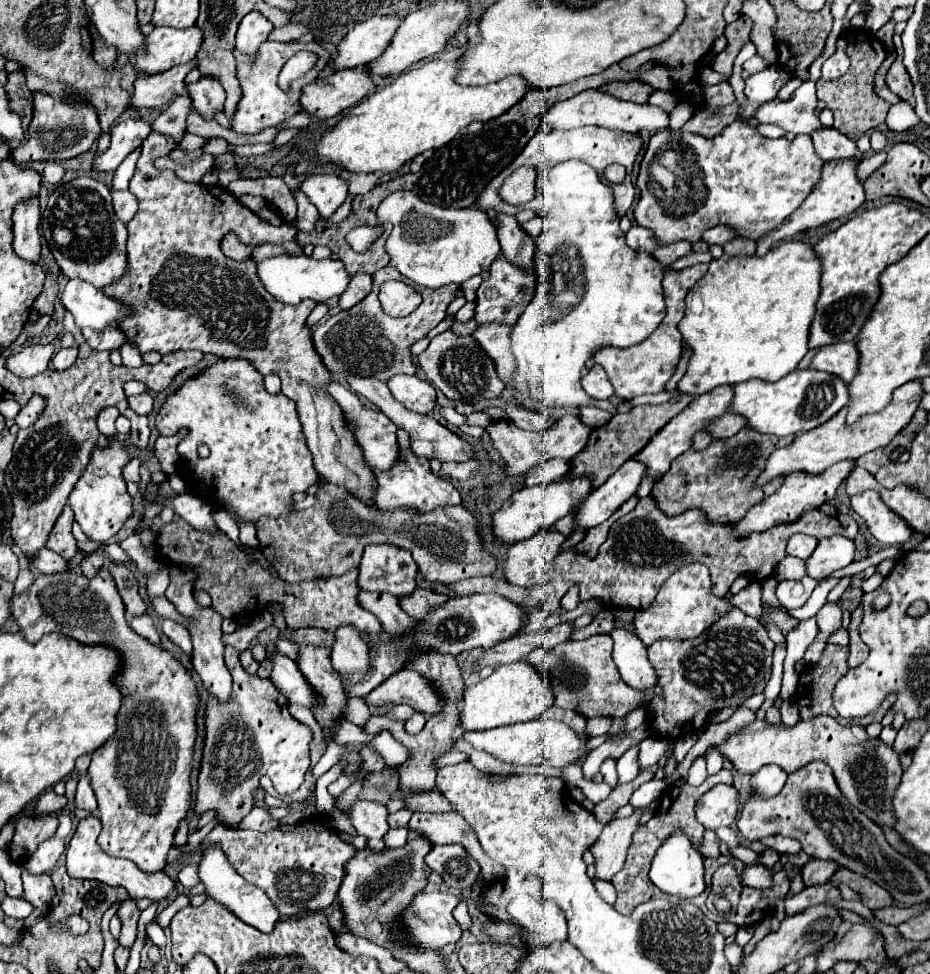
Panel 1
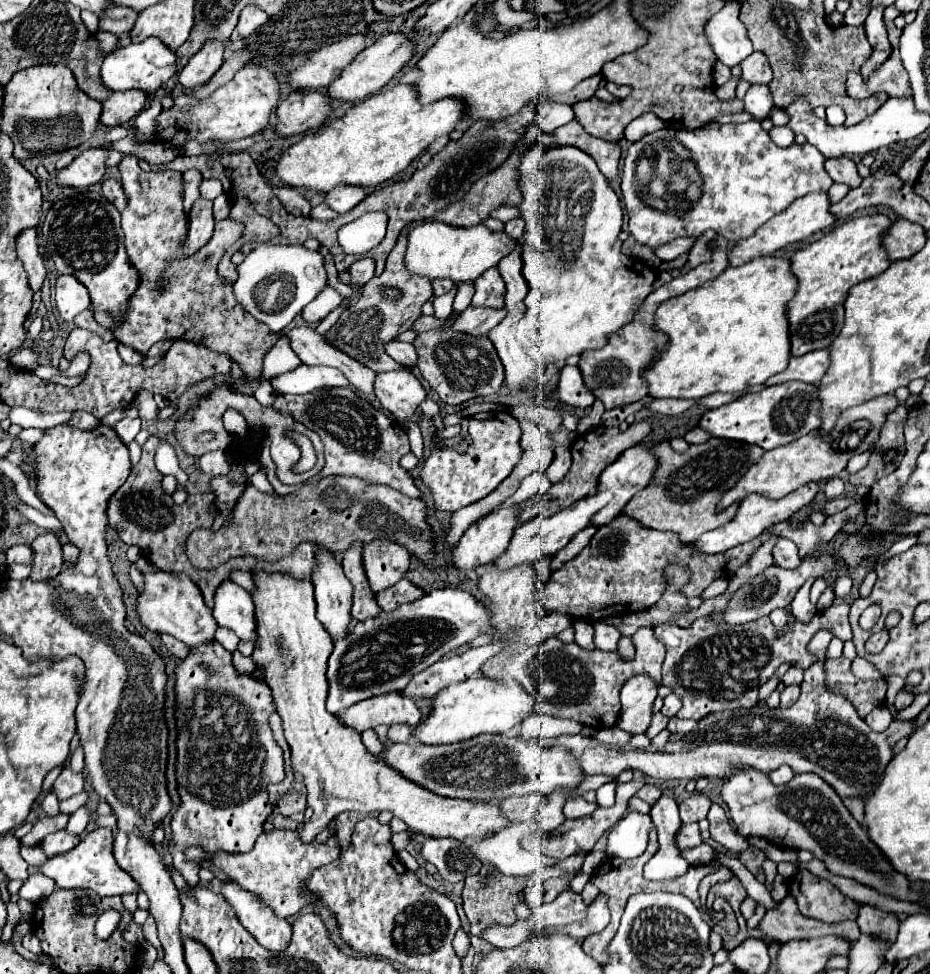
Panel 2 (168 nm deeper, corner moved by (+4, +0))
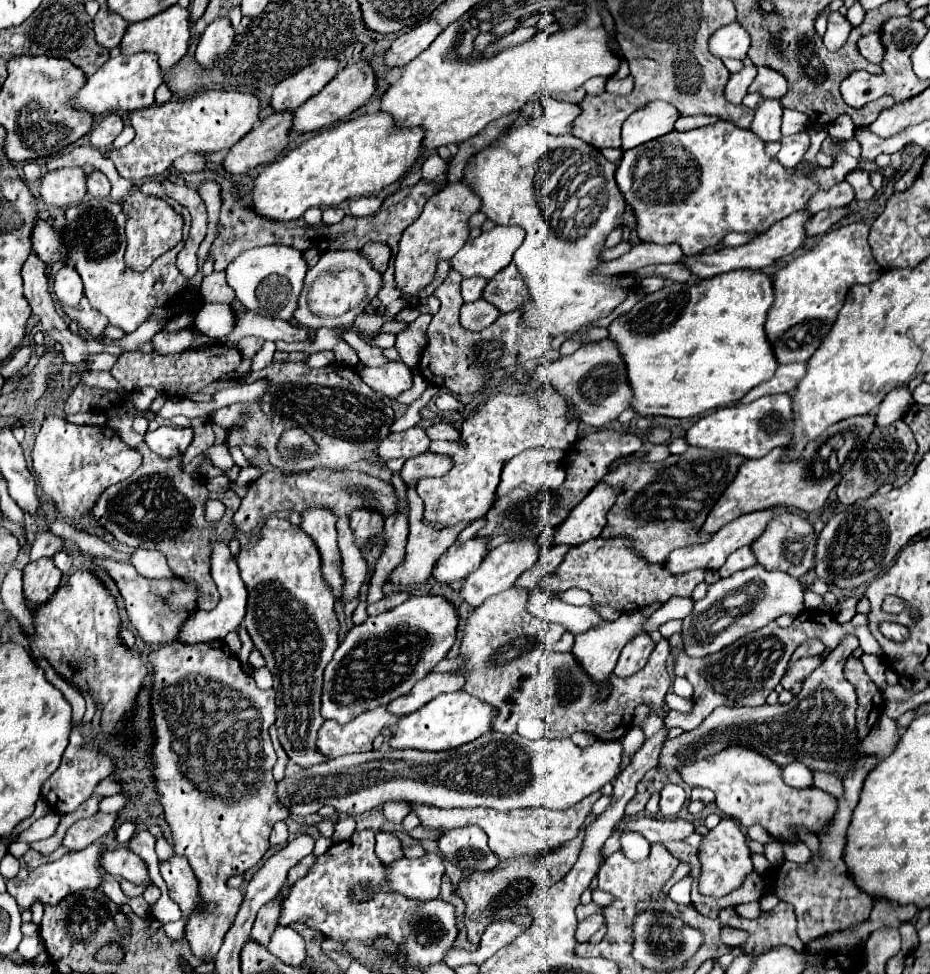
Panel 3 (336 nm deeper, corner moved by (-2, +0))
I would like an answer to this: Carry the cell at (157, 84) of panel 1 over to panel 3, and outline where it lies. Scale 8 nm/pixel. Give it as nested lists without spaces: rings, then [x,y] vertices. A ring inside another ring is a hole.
[[[108,113],[96,123],[94,131],[90,133],[90,143],[98,149],[108,147],[122,133],[122,129],[124,129],[124,119],[116,113]]]

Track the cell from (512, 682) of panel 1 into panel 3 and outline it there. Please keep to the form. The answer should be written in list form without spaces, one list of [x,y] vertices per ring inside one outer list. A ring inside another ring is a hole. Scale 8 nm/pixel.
[[[460,691],[454,693],[442,693],[434,697],[430,703],[420,707],[418,711],[402,717],[394,729],[394,737],[390,739],[390,745],[396,749],[422,749],[422,751],[444,751],[452,747],[460,747],[468,741],[474,741],[476,737],[488,733],[492,727],[492,721],[498,717],[496,709],[480,701],[474,695]]]

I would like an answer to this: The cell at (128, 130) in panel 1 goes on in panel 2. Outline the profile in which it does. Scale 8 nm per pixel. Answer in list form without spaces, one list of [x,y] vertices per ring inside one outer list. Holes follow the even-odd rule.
[[[92,147],[82,151],[68,167],[56,171],[56,185],[84,189],[84,187],[100,183],[106,173],[104,161],[108,153],[110,151],[106,151],[104,147]]]

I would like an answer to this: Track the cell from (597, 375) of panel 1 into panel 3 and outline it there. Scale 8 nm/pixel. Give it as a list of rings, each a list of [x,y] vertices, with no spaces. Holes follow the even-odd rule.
[[[542,385],[532,395],[494,395],[462,425],[460,441],[432,441],[430,451],[452,455],[454,467],[448,475],[432,479],[422,477],[416,485],[424,501],[424,519],[444,527],[458,521],[484,517],[494,501],[504,465],[530,447],[548,447],[567,451],[575,443],[579,422],[568,419],[566,399],[554,389]],[[562,411],[562,413],[560,413]]]

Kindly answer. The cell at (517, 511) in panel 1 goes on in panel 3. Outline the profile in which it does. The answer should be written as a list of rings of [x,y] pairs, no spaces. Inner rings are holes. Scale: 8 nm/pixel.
[[[472,537],[464,543],[452,545],[436,563],[432,577],[440,583],[456,583],[466,579],[490,553],[488,537]]]

